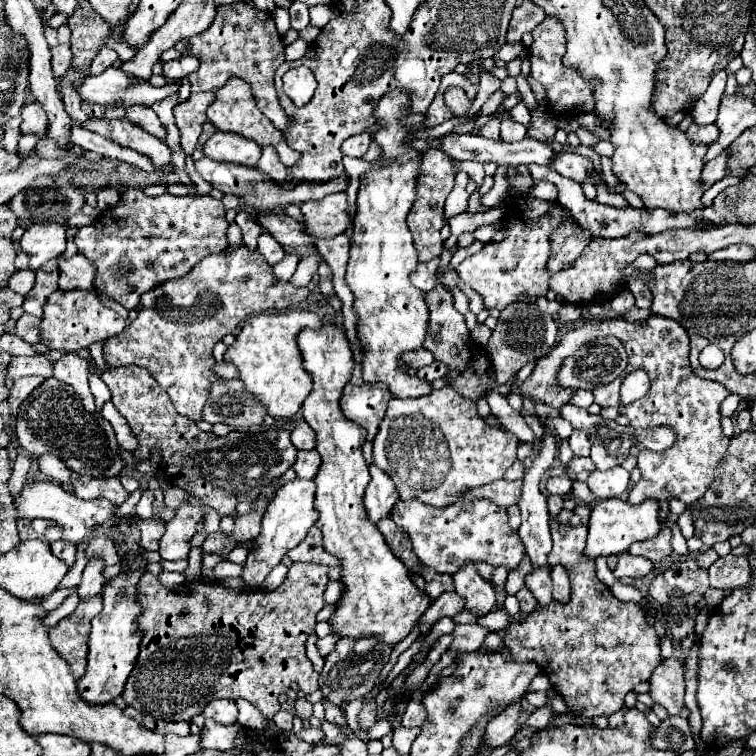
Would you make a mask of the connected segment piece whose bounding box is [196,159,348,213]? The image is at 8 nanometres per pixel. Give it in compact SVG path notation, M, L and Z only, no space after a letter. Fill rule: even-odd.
M200 159L196 161L196 171L218 191L222 193L232 193L236 197L244 197L244 205L254 209L256 213L270 213L270 211L280 211L286 205L300 205L310 199L322 199L324 195L332 191L346 191L346 173L340 175L340 179L332 179L326 183L308 183L308 181L298 181L290 189L284 189L280 183L266 179L264 175L258 173L256 167L246 167L246 165L236 165L236 163L220 163L212 159Z

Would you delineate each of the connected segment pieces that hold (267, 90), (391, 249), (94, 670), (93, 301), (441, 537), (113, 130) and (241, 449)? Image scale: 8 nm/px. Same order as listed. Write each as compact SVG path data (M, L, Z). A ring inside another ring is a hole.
M232 3L218 7L218 15L214 23L208 27L208 31L180 39L176 43L176 49L182 51L182 55L194 55L200 61L198 71L194 71L188 77L192 83L192 93L216 91L230 77L240 77L250 83L260 111L282 133L286 133L292 127L292 119L280 107L274 91L274 73L284 63L284 43L270 13L258 11L252 3Z
M390 89L386 95L382 95L380 97L380 101L378 101L378 105L376 105L376 109L374 109L374 117L376 117L376 123L374 123L374 127L376 127L376 133L374 133L374 137L372 137L372 141L382 149L382 161L386 161L384 165L380 165L378 169L374 169L374 171L368 171L362 179L360 179L360 189L358 189L358 201L356 201L356 205L358 205L358 213L356 213L356 217L354 217L354 235L352 235L352 247L350 247L350 261L348 261L348 273L346 273L346 281L348 281L348 285L350 285L350 289L352 289L352 293L354 293L354 313L358 315L358 325L356 325L356 331L358 331L358 339L360 339L360 345L362 345L362 369L364 369L364 381L368 381L368 383L384 383L384 385L388 385L390 387L390 391L392 391L392 395L394 397L400 397L400 399L408 399L408 397L422 397L422 395L428 395L430 391L432 391L432 383L428 383L428 381L422 381L422 379L416 379L416 369L412 369L412 367L408 367L406 363L402 363L402 355L404 353L410 353L410 351L418 351L418 349L422 349L422 343L424 343L424 339L426 339L426 333L428 333L428 317L430 317L430 309L428 309L428 305L426 305L426 293L424 291L420 291L418 287L414 287L412 285L412 281L410 281L410 275L412 275L412 271L416 271L416 267L418 267L418 253L416 253L416 247L414 247L414 241L412 241L412 233L410 233L410 229L408 229L408 223L406 223L406 215L408 215L408 211L410 211L410 207L412 207L412 201L416 199L416 183L418 183L418 171L420 171L420 167L422 167L422 153L418 151L418 149L414 149L414 127L410 127L410 125L404 125L402 123L402 119L404 117L408 117L412 111L410 111L410 105L412 105L412 95L410 95L410 91L402 91L402 89Z
M136 515L130 517L130 525L132 531L130 535L122 535L122 543L118 545L120 557L126 555L126 559L130 561L130 569L132 575L128 579L124 579L122 575L110 579L104 585L104 609L100 611L100 615L96 615L92 619L92 629L90 629L90 641L88 641L88 665L86 665L86 675L78 681L78 695L82 701L90 703L90 705L104 705L104 703L112 703L118 695L122 695L126 679L130 677L138 651L140 651L140 639L142 639L142 631L138 629L138 615L140 615L140 607L134 601L136 595L136 585L140 581L140 575L146 567L146 561L142 561L142 557L138 555L140 551L140 533L136 529Z
M62 291L52 293L44 305L44 317L40 325L42 343L48 349L56 349L60 353L76 353L86 349L88 345L112 337L124 329L124 319L116 315L112 309L104 307L94 291Z
M464 499L444 509L428 507L420 501L398 501L390 517L398 527L402 527L410 535L418 559L438 573L454 575L460 565L468 561L486 561L496 567L504 565L512 571L518 567L524 555L524 547L518 533L514 533L508 525L506 509L498 507L490 499Z
M88 119L82 123L82 127L88 127L92 131L96 131L98 135L116 141L122 147L128 147L136 153L146 155L154 167L164 169L164 167L172 167L172 151L170 147L150 135L148 131L132 125L128 119L116 119L116 121L100 121L100 119Z
M130 365L130 367L116 367L110 371L102 373L102 381L108 385L110 393L112 393L112 403L114 407L126 417L130 431L134 433L134 437L138 439L138 449L132 451L134 459L152 459L152 449L160 449L162 457L158 459L158 465L166 477L166 481L170 485L176 485L180 489L186 491L188 497L198 499L198 503L184 503L176 509L176 515L166 523L166 533L160 539L160 557L168 559L168 561L176 561L176 559L186 559L188 557L188 539L196 533L196 525L204 519L204 509L212 507L218 511L218 515L232 515L236 511L236 505L242 501L256 501L258 495L264 491L264 487L268 487L276 477L284 475L290 465L292 459L296 459L296 447L292 447L290 441L290 431L286 429L258 429L258 431L230 431L224 437L218 437L216 433L204 433L198 429L198 425L188 419L182 417L170 397L162 391L162 387L156 383L156 379L152 379L150 371L138 365Z

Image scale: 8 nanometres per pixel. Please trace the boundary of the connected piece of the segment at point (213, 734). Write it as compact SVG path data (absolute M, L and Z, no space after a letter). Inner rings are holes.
M206 719L201 734L200 746L203 749L218 749L221 751L229 750L234 747L234 739L244 727L240 723L234 725L221 725L213 719Z

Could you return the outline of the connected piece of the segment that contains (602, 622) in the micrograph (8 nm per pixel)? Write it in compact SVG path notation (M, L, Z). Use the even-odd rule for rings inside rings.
M550 519L552 529L552 541L554 547L548 555L550 565L564 565L570 573L572 581L572 595L568 603L552 603L544 609L536 609L532 615L524 619L524 623L512 623L506 631L504 645L512 651L514 661L534 661L542 667L542 671L548 675L552 687L564 697L564 703L570 711L578 711L584 717L598 717L620 711L624 705L626 693L630 693L638 683L648 681L654 673L654 669L660 665L660 639L652 625L644 621L644 611L636 603L622 603L618 601L608 585L598 581L596 577L596 565L592 559L584 555L584 543L586 543L586 527L578 525L560 525L558 519Z

